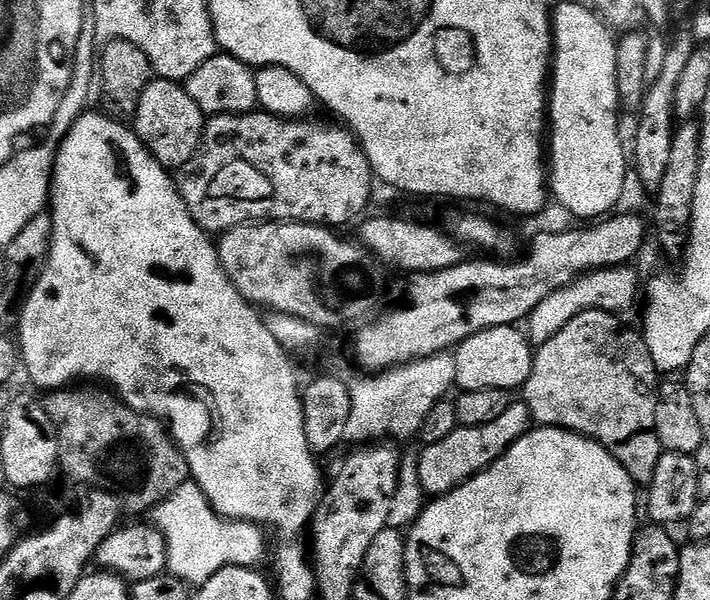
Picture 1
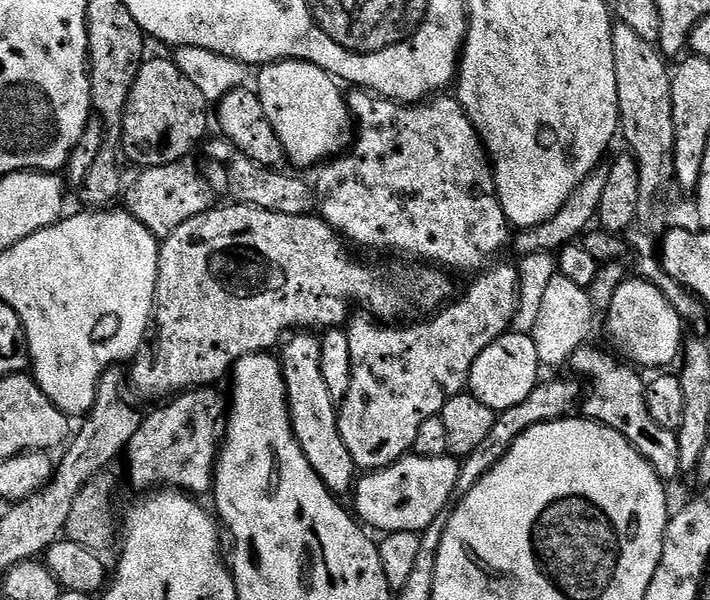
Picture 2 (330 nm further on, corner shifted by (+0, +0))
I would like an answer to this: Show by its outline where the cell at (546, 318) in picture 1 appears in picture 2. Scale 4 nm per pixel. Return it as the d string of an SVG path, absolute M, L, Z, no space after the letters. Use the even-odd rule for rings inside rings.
M559 274L552 278L541 301L534 330L530 334L534 346L537 347L541 365L548 368L569 363L573 353L589 341L587 338L594 318L596 311L587 289Z

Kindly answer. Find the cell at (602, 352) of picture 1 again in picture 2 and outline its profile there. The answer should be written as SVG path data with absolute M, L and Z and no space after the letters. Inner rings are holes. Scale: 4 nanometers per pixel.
M590 347L577 349L570 361L570 368L577 372L575 375L581 381L588 380L586 395L582 400L583 415L622 434L622 438L626 438L626 442L630 442L630 446L634 446L634 450L638 450L638 454L650 462L661 480L671 482L675 476L679 477L678 438L675 432L666 430L666 426L658 426L658 422L654 422L654 417L650 415L650 406L646 406L644 393L645 377L640 377L641 373L631 363L621 362L615 355L607 356L602 349Z

